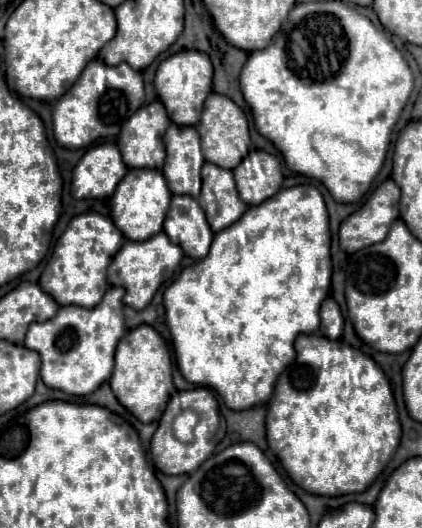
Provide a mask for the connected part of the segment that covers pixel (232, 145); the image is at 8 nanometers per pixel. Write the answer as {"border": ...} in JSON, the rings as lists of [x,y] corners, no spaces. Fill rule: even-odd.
{"border":[[[212,92],[210,98],[206,98],[204,112],[202,112],[200,122],[196,124],[196,130],[198,130],[200,140],[202,140],[204,158],[216,166],[232,170],[248,154],[248,144],[250,144],[248,120],[246,120],[244,112],[238,108],[238,104],[228,96]]]}

